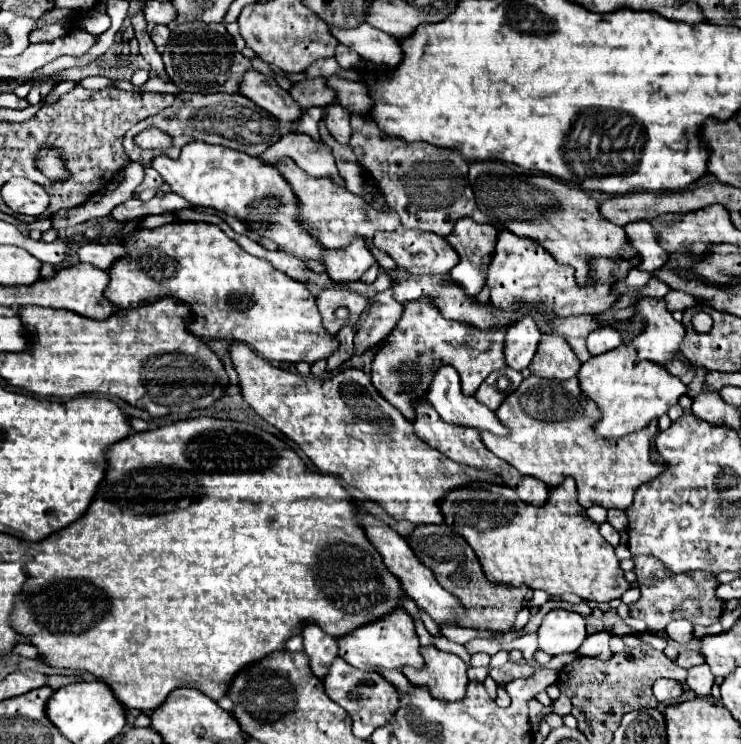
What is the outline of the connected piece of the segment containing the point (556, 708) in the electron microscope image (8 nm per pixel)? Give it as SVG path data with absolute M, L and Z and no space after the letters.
M560 694L560 698L558 698L558 700L554 700L554 704L552 704L552 712L560 714L560 716L566 716L566 714L570 714L570 710L572 710L570 706L572 706L572 704L570 704L568 696Z

